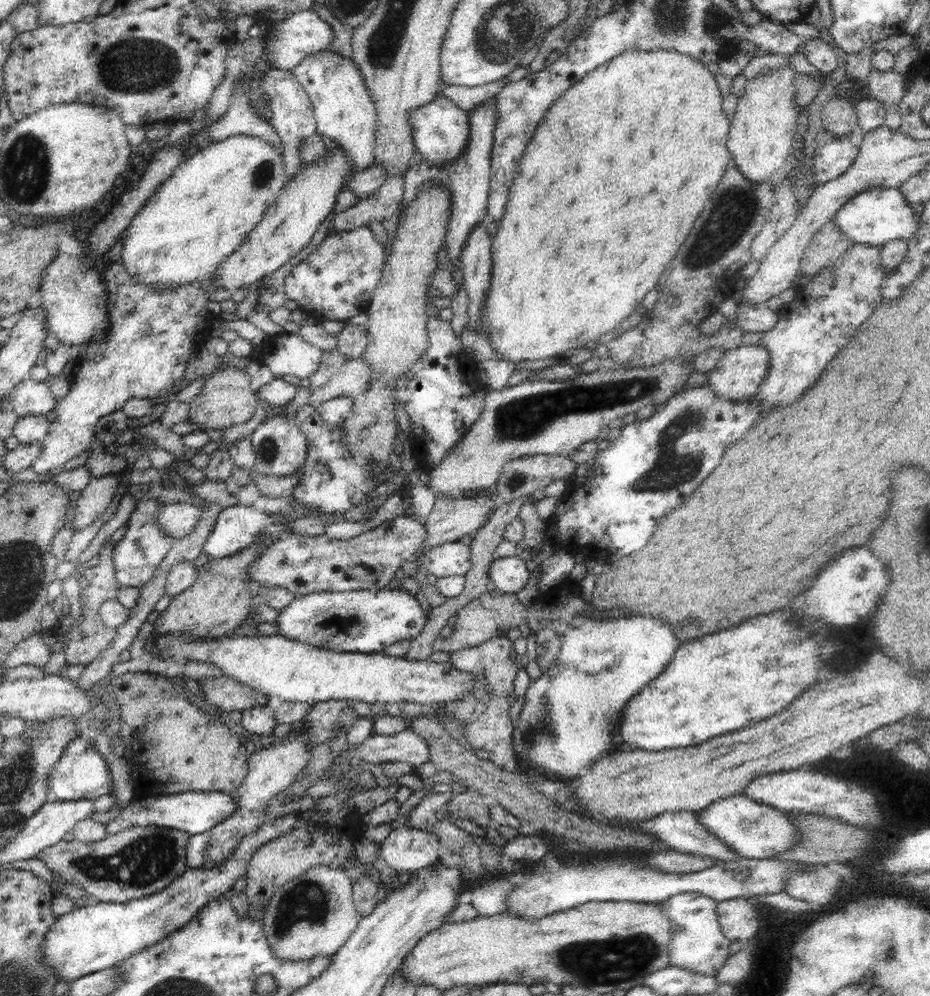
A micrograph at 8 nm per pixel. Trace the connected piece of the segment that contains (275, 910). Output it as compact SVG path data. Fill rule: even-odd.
M314 866L278 888L264 907L261 921L274 956L278 960L300 962L336 954L356 930L360 916L355 909L352 880L346 871Z

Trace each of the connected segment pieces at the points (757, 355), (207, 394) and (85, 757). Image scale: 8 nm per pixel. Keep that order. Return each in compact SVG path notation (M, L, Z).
M743 342L740 346L724 352L724 356L721 356L716 366L708 372L707 384L716 395L724 399L730 401L751 399L756 396L760 384L768 374L768 366L770 366L770 353L765 346L748 345Z
M224 369L206 378L200 394L189 402L187 420L201 430L225 430L236 424L246 424L255 413L258 394L250 389L250 374L245 370Z
M85 736L74 738L66 750L64 750L60 760L54 764L50 770L49 791L47 800L50 802L95 799L99 796L110 794L112 791L112 777L107 769L104 757L99 753L97 747Z

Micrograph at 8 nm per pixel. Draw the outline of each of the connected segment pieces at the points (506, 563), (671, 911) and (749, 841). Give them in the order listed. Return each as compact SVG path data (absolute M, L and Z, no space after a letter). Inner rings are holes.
M521 556L496 557L489 566L491 589L516 595L530 580L530 570Z
M682 892L662 903L670 917L673 930L669 966L677 966L704 976L716 976L730 957L731 943L720 929L718 902L697 892Z
M744 793L717 800L701 811L695 811L698 822L719 838L738 857L770 859L787 851L799 837L795 824L786 812L750 800Z

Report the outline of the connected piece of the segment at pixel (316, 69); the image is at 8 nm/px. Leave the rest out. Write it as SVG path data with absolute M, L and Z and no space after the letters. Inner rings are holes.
M326 49L307 54L291 71L309 94L317 132L332 138L333 142L344 149L354 171L366 170L368 166L372 166L377 129L375 107L365 79L353 59Z

